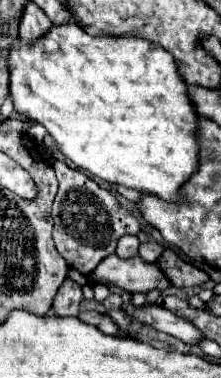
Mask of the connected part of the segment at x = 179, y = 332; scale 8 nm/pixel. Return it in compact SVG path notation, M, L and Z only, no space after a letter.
M102 283L107 286L112 293L120 294L123 297L123 309L127 315L131 315L133 319L139 319L141 323L147 323L147 325L153 325L155 329L163 331L163 333L169 333L177 339L181 339L183 343L189 343L189 345L197 345L199 341L203 341L203 333L191 325L189 321L177 317L175 313L167 311L165 307L159 307L159 305L151 305L151 307L133 307L129 301L131 301L131 294L127 293L120 288L110 284Z

